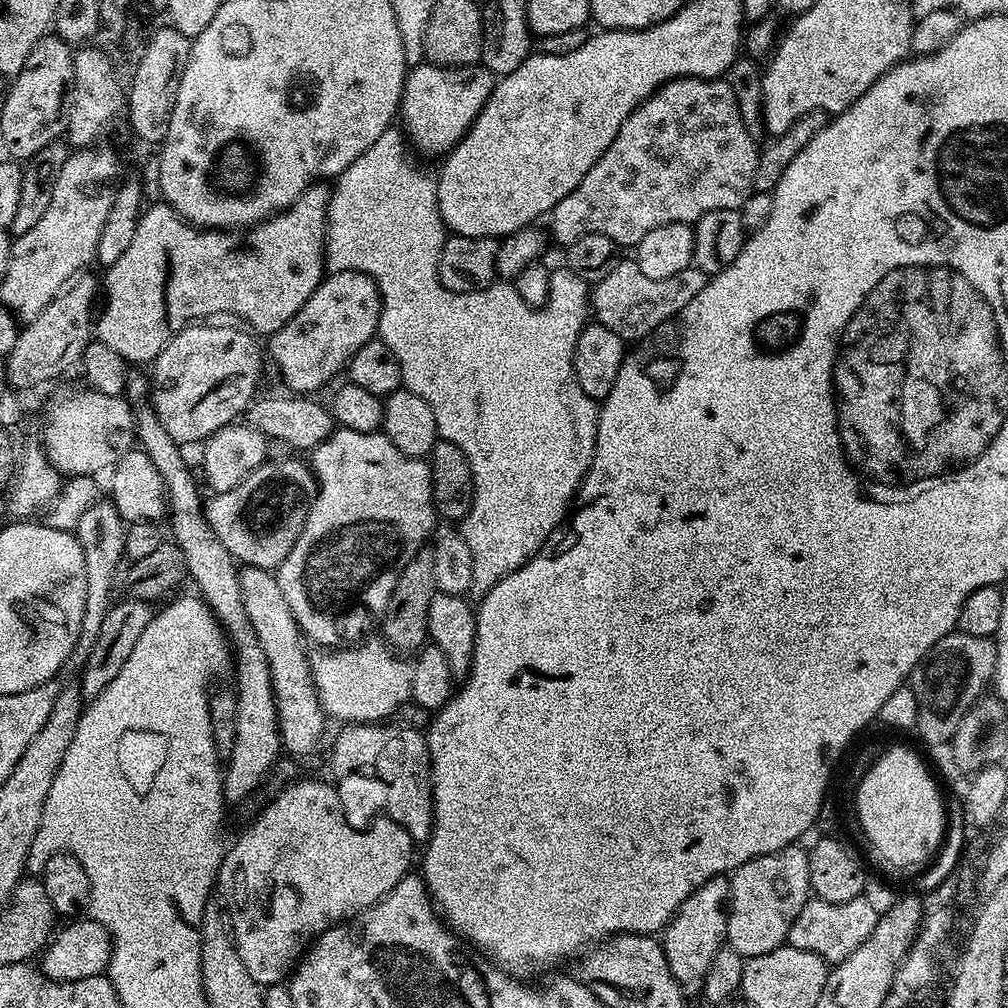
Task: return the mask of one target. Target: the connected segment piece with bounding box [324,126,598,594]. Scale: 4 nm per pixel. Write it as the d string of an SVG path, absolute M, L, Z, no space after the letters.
M396 126L387 128L382 138L378 138L378 142L374 142L374 146L370 146L370 150L362 154L362 158L354 158L354 162L350 162L348 169L341 176L335 177L334 187L328 198L328 229L324 239L324 262L329 273L364 272L375 280L380 288L378 336L386 346L390 346L394 358L398 358L398 366L402 370L403 387L426 398L430 410L434 410L434 422L439 439L449 440L454 446L458 446L470 462L474 490L470 514L462 522L462 531L466 538L466 546L470 546L470 558L474 558L472 588L475 591L478 590L477 593L483 594L490 591L499 580L506 578L506 574L523 566L552 537L553 532L563 525L560 524L563 520L565 523L580 483L592 464L592 455L596 449L598 404L585 394L582 386L578 386L578 378L572 361L580 331L590 320L590 284L578 274L574 274L567 266L553 267L550 298L541 308L531 308L529 304L522 302L516 285L512 282L501 283L499 285L501 288L496 288L497 286L471 290L449 288L440 278L440 251L446 239L446 229L444 219L438 210L436 182L431 175L428 177L422 169L416 168L414 161L408 160L408 152L410 153L410 148L403 131Z

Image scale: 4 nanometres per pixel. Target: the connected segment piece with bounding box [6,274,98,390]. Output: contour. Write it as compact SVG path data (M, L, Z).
M77 275L64 291L52 299L50 306L38 314L38 318L21 327L18 342L14 342L14 350L10 350L6 357L6 375L13 389L36 388L62 375L71 364L79 361L84 347L94 338L92 299L98 296L98 280L84 275Z

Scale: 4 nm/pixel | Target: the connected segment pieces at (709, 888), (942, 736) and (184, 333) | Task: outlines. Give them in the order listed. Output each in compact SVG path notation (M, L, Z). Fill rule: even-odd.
M721 874L702 882L682 906L674 914L674 918L663 929L662 943L664 957L670 966L670 974L681 986L699 985L704 975L710 970L710 962L714 962L714 954L725 947L728 939L728 902L730 899L730 880Z
M961 631L943 636L925 654L911 677L910 687L920 707L915 731L920 732L926 743L947 745L951 741L960 719L989 691L995 661L996 646L989 637L971 636Z
M193 322L181 330L170 343L156 355L150 371L150 407L166 426L166 434L181 446L199 445L213 436L219 428L233 423L239 414L247 413L256 392L256 375L264 360L260 357L260 344L251 331L243 327L231 328L224 322Z

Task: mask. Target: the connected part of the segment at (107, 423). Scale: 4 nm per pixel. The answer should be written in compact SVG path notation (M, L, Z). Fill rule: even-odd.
M66 386L51 396L44 410L45 425L42 428L42 441L40 441L44 455L58 472L69 477L96 476L104 469L110 470L135 445L135 413L133 405L125 397L102 394L86 386L81 388Z

